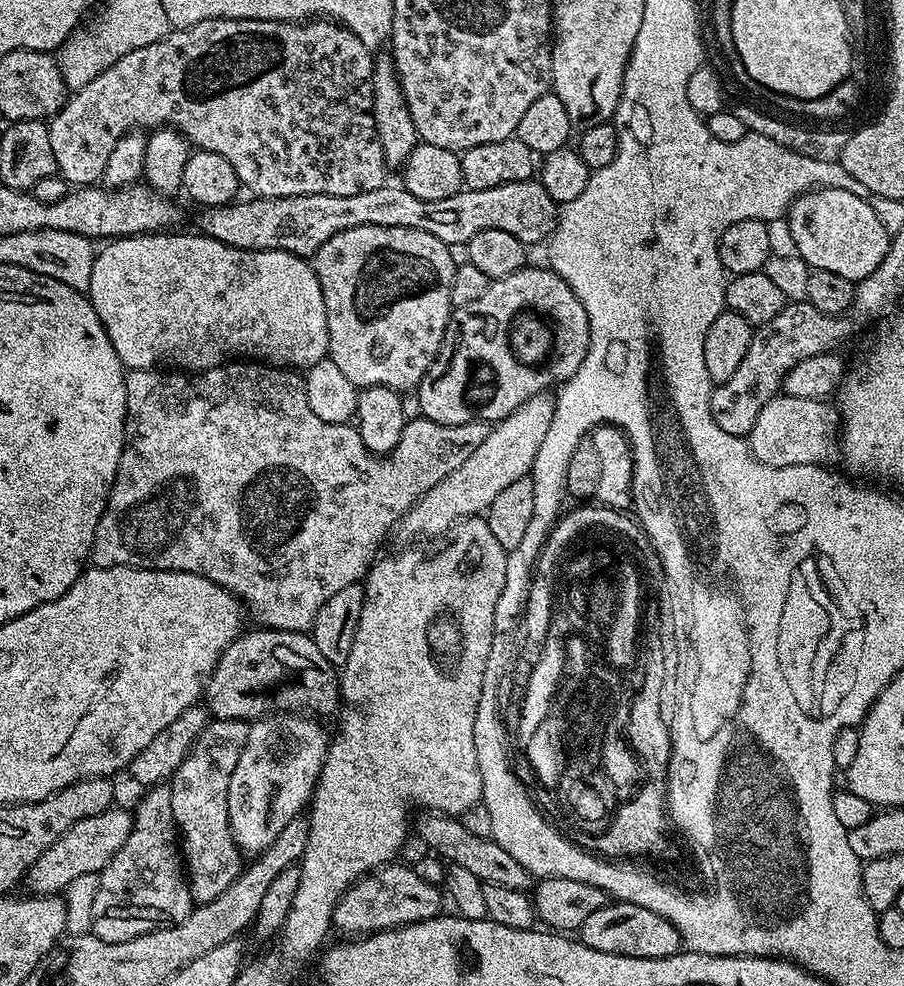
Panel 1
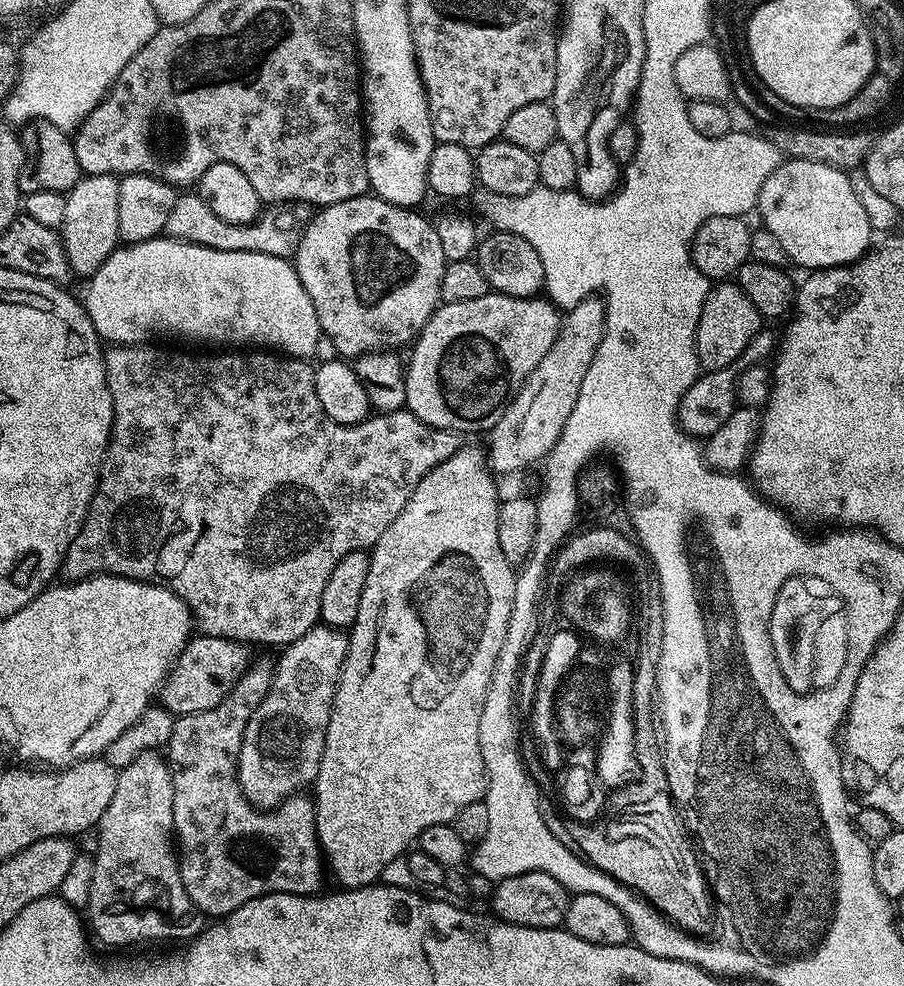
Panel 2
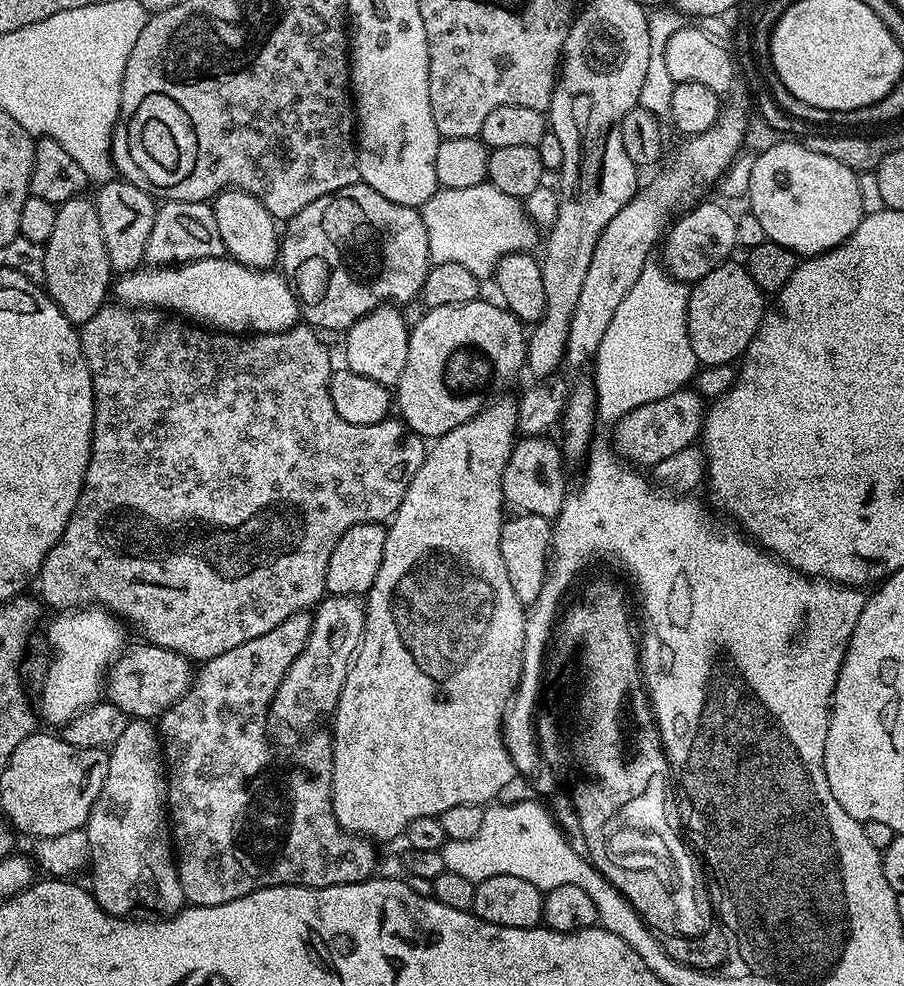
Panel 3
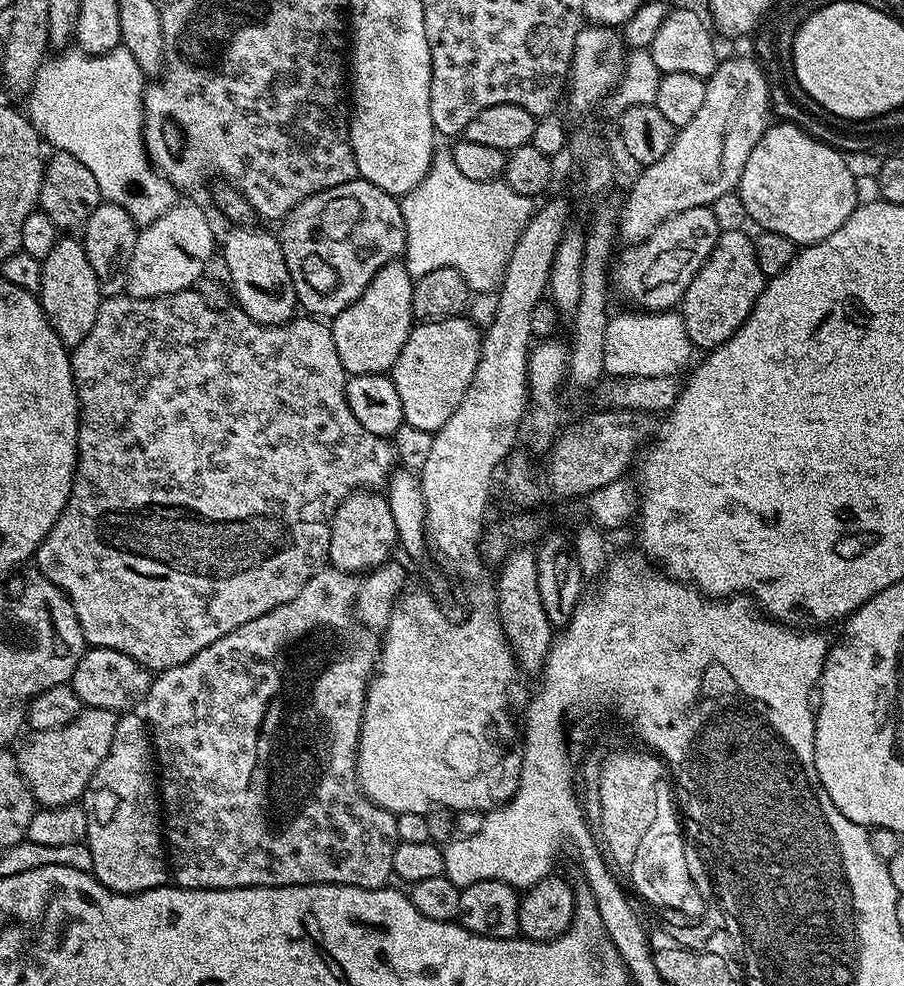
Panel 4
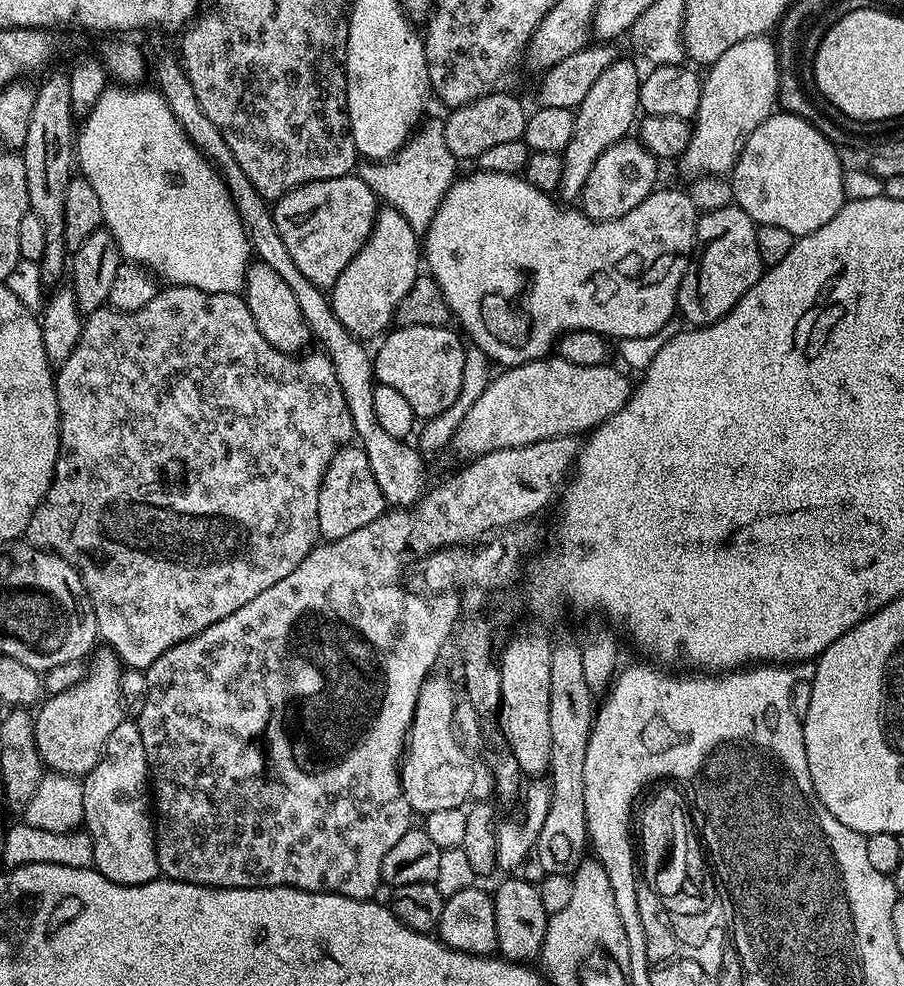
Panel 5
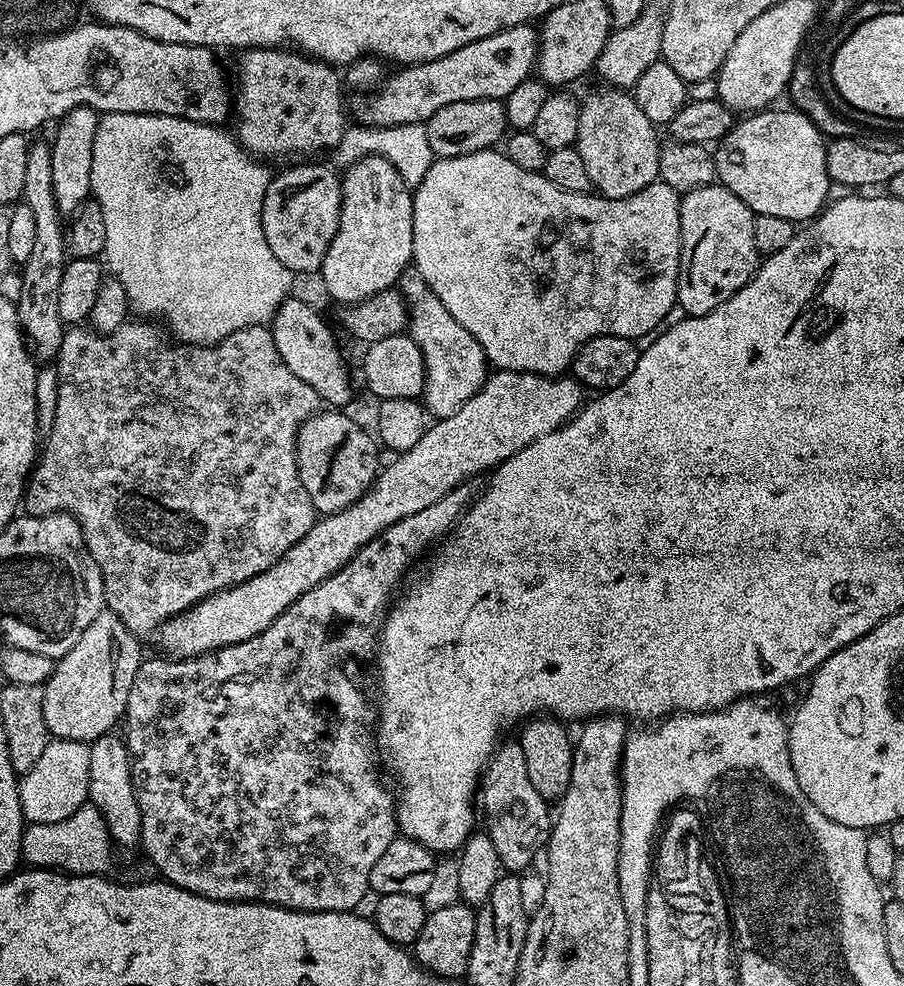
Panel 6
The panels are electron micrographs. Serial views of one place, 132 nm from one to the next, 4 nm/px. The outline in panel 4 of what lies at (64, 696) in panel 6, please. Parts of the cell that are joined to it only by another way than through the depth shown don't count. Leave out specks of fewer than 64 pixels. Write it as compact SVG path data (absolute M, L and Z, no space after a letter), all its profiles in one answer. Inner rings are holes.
M84 708L66 726L32 732L29 740L19 745L16 752L18 770L30 786L37 805L64 808L83 797L90 778L94 778L94 770L102 766L110 750L110 742L114 742L117 719L117 713L110 710Z

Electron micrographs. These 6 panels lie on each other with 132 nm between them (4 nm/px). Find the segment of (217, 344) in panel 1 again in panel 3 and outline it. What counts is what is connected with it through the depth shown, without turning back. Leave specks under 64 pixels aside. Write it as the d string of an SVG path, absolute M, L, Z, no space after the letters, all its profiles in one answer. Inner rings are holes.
M221 258L219 260L191 260L189 264L178 264L175 266L144 266L134 272L121 275L114 284L114 296L121 305L130 308L158 308L167 310L180 318L187 318L197 325L203 326L208 330L215 330L225 334L255 334L257 332L286 332L290 328L296 327L301 319L300 304L296 300L295 294L292 293L292 287L288 285L283 275L276 270L265 270L262 268L247 268L242 266L238 261L231 258Z

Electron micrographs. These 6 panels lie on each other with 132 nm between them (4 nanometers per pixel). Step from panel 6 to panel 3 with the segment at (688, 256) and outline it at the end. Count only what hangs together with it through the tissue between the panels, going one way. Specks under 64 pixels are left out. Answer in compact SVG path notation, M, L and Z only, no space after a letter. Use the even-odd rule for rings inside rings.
M743 263L720 264L691 285L688 293L688 333L697 361L704 366L722 366L739 361L764 320L765 293L750 278Z

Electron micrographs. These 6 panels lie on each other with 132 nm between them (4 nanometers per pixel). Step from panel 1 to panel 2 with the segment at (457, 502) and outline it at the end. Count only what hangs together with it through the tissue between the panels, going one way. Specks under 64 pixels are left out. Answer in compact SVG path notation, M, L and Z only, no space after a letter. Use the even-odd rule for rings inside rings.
M590 295L563 313L560 334L554 346L550 346L546 358L534 366L506 414L502 414L490 429L486 455L493 473L520 472L531 464L539 465L550 454L554 442L558 442L562 434L562 426L566 426L566 418L570 418L574 410L574 402L578 402L586 370L590 370L590 362L594 362L594 354L598 354L605 330L606 310L599 295Z

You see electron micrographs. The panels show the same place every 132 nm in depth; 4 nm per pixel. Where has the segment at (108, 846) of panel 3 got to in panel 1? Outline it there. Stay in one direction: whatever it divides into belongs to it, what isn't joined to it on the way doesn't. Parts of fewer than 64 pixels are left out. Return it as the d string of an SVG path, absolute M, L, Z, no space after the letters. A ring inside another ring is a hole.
M157 784L145 792L148 793L132 812L132 829L126 842L122 842L122 850L98 874L100 889L94 898L91 935L111 944L132 940L156 928L182 924L194 907L170 806L171 787Z

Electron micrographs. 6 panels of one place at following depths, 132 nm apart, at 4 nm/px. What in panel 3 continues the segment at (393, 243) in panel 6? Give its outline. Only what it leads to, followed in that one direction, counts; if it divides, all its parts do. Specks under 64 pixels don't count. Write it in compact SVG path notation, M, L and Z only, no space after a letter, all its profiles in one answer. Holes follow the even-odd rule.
M381 306L367 312L346 329L348 336L344 340L343 363L354 374L362 374L362 378L374 378L374 382L395 386L400 383L402 370L406 370L406 354L408 353L409 321L404 321L401 309L396 306Z

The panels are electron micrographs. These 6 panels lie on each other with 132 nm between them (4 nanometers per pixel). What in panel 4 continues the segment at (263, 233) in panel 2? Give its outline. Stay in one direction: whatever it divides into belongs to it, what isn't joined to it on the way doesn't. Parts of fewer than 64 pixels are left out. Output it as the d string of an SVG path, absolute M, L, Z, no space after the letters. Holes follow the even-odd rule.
M177 202L170 210L166 210L166 214L139 229L134 242L134 254L130 257L130 270L126 272L127 295L134 298L158 298L175 292L187 292L195 285L192 283L207 270L215 252L217 255L218 236L216 240L207 214L196 204Z

